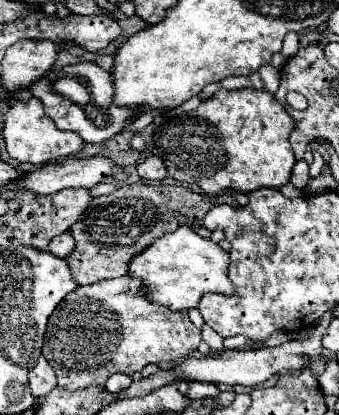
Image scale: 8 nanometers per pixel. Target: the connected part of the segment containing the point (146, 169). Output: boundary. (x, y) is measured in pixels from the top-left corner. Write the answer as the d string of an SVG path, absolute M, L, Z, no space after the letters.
M152 155L144 163L138 165L138 175L146 181L162 181L166 177L166 167L160 157Z

